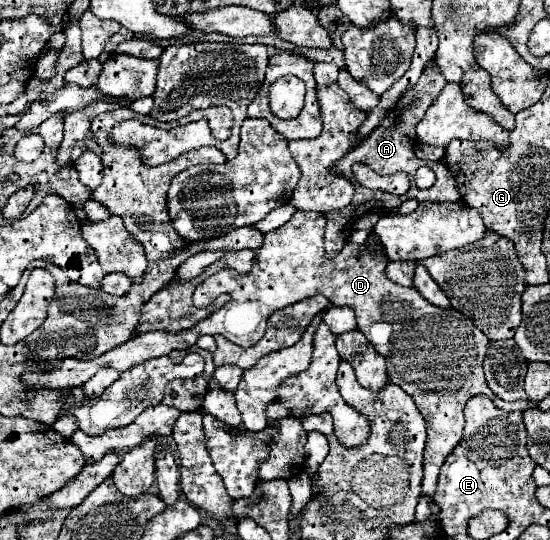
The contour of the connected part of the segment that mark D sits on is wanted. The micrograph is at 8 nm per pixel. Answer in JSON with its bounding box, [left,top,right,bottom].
[21,212,529,522]

